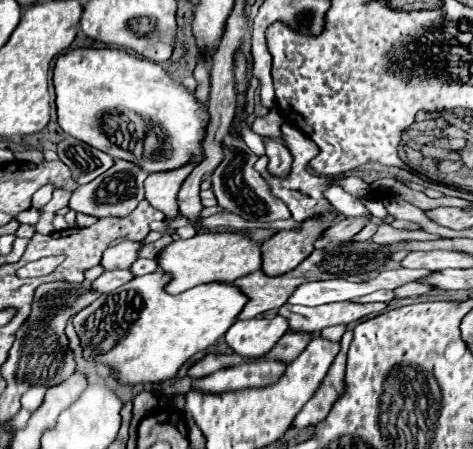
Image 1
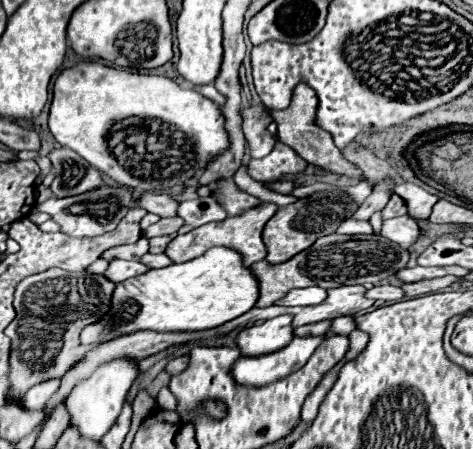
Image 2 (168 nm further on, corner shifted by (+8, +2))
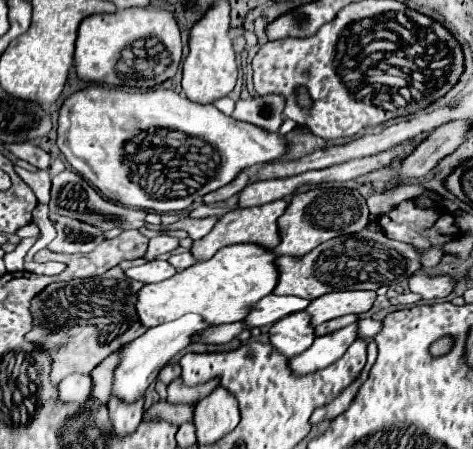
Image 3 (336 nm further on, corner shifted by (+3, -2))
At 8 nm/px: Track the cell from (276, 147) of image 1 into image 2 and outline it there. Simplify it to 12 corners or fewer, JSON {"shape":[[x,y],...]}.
{"shape":[[241,110],[252,158],[272,152],[276,138],[266,130],[270,110]]}

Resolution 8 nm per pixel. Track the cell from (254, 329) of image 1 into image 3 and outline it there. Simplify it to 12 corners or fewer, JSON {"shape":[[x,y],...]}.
{"shape":[[303,310],[273,324],[271,344],[287,358],[305,352],[315,328]]}

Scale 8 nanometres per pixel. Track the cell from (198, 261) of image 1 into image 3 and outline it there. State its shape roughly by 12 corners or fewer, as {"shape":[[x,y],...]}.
{"shape":[[287,202],[223,214],[193,242],[191,254],[209,260],[219,248],[255,242],[275,248],[277,218]]}

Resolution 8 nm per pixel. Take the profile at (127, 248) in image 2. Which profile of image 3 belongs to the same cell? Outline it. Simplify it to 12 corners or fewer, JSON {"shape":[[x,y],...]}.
{"shape":[[157,236],[149,242],[145,258],[173,252],[179,238]]}

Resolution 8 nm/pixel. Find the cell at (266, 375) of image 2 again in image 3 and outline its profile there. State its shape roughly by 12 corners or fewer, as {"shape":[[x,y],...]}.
{"shape":[[357,324],[315,338],[289,360],[295,374],[309,374],[339,360],[355,340]]}

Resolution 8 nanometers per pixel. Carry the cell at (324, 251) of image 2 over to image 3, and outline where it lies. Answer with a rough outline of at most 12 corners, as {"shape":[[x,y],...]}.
{"shape":[[369,228],[277,260],[277,296],[405,292],[409,244]]}

